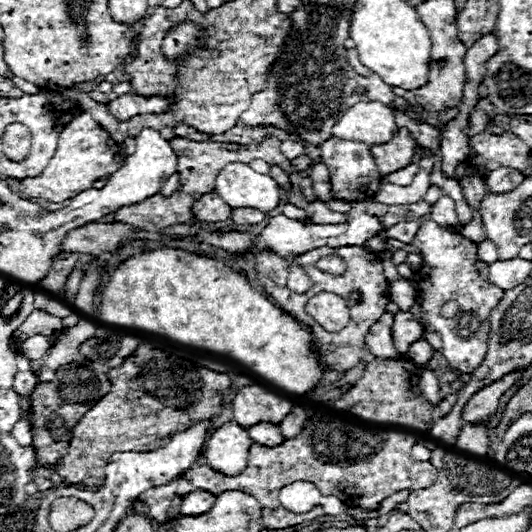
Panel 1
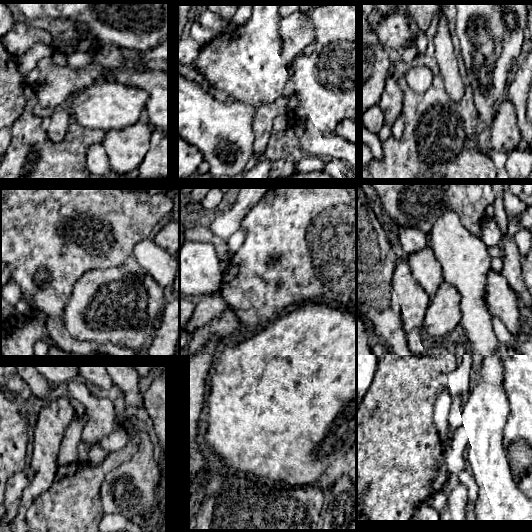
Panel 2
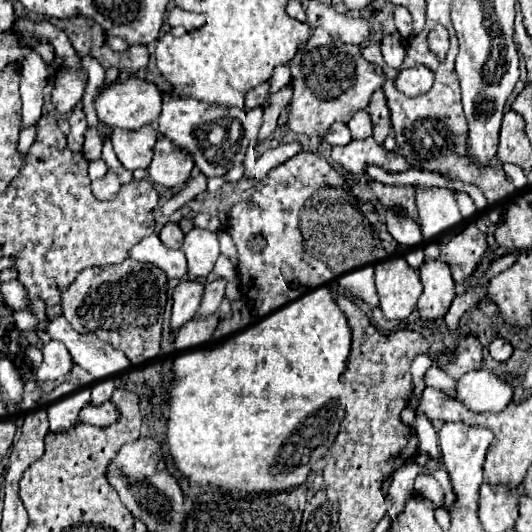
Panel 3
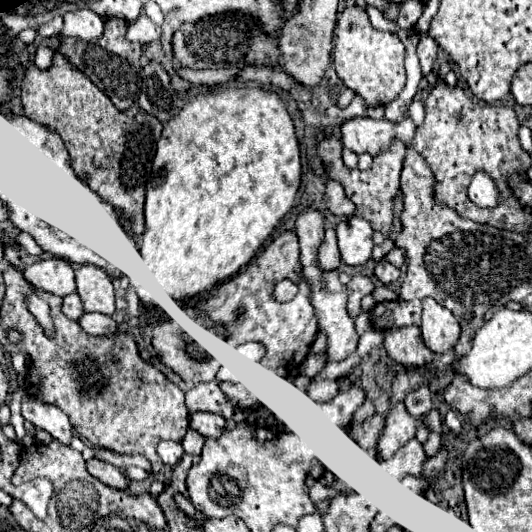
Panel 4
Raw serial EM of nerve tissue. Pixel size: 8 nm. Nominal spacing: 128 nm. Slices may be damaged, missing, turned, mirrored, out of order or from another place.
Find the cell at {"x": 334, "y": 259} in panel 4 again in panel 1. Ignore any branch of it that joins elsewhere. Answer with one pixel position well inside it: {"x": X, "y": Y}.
{"x": 247, "y": 216}

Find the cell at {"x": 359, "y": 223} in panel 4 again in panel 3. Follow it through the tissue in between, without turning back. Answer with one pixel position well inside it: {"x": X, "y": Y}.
{"x": 202, "y": 247}

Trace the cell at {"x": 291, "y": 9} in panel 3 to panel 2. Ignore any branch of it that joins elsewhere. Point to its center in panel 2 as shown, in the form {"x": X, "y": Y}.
{"x": 296, "y": 30}

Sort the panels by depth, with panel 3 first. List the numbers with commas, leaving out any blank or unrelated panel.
3, 2, 4, 1

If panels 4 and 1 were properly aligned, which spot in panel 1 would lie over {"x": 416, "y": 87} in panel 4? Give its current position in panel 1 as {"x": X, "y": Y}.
{"x": 107, "y": 115}

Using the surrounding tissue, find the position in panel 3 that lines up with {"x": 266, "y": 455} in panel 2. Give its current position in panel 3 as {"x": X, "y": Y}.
{"x": 247, "y": 450}

